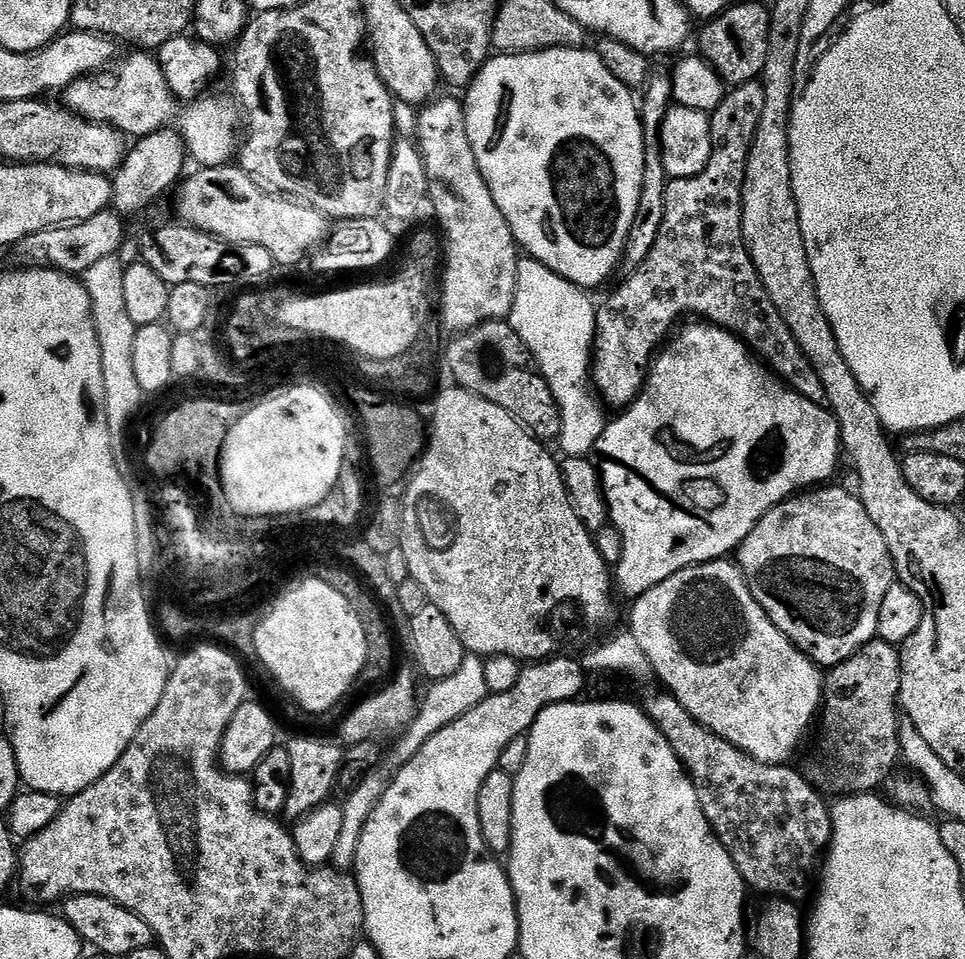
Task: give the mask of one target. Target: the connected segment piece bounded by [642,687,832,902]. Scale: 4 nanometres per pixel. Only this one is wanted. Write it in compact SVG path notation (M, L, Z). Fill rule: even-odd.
M656 688L650 689L642 699L643 710L654 722L654 726L662 730L666 742L670 742L674 754L683 762L689 778L694 782L694 790L698 790L698 802L702 802L702 810L714 834L722 846L728 848L730 858L734 858L734 866L745 885L751 891L753 888L754 891L761 892L759 895L764 898L799 901L799 896L808 888L808 875L815 868L817 871L822 853L832 842L832 814L829 805L824 805L823 798L812 789L811 782L806 777L799 776L792 766L767 764L743 752L726 738L699 724L671 692Z

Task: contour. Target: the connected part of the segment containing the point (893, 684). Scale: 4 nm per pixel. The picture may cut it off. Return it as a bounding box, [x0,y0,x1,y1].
[818,638,901,794]

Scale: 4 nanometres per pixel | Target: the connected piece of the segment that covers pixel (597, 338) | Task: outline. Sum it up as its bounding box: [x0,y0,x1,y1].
[590,82,826,406]

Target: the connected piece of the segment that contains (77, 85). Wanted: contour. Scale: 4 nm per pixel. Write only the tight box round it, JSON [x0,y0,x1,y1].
[63,50,177,138]

